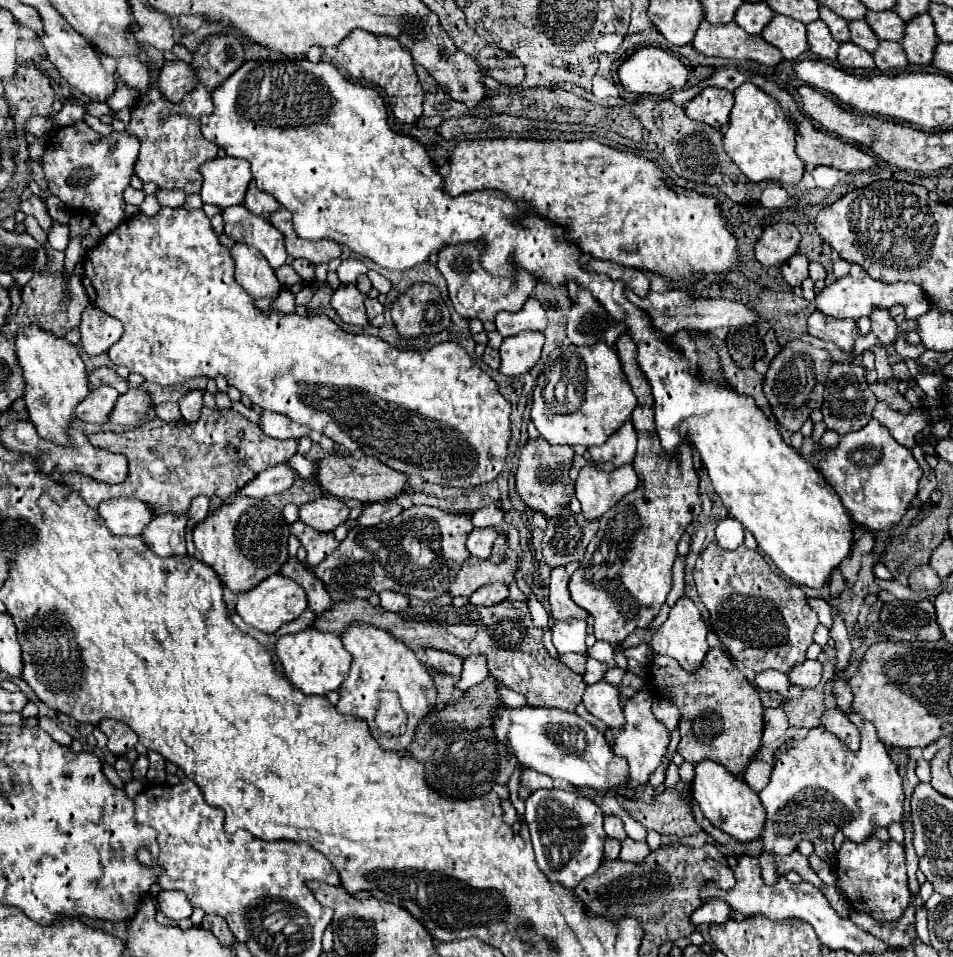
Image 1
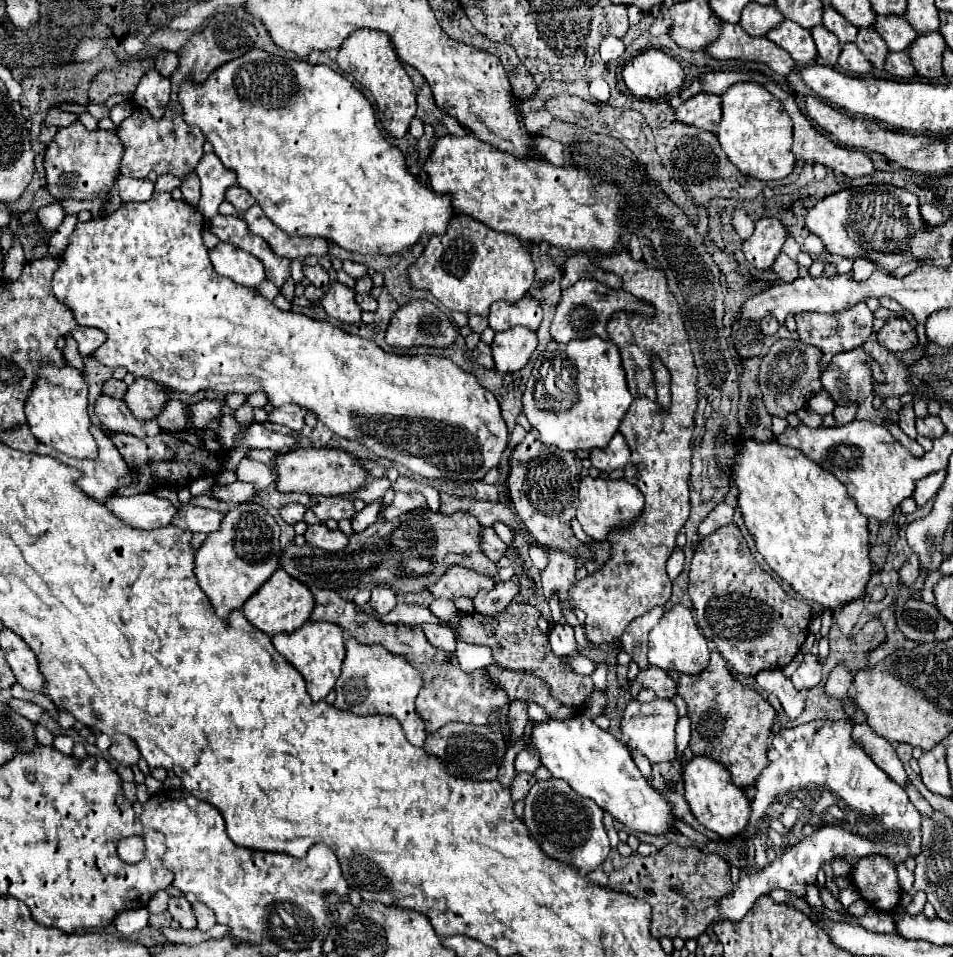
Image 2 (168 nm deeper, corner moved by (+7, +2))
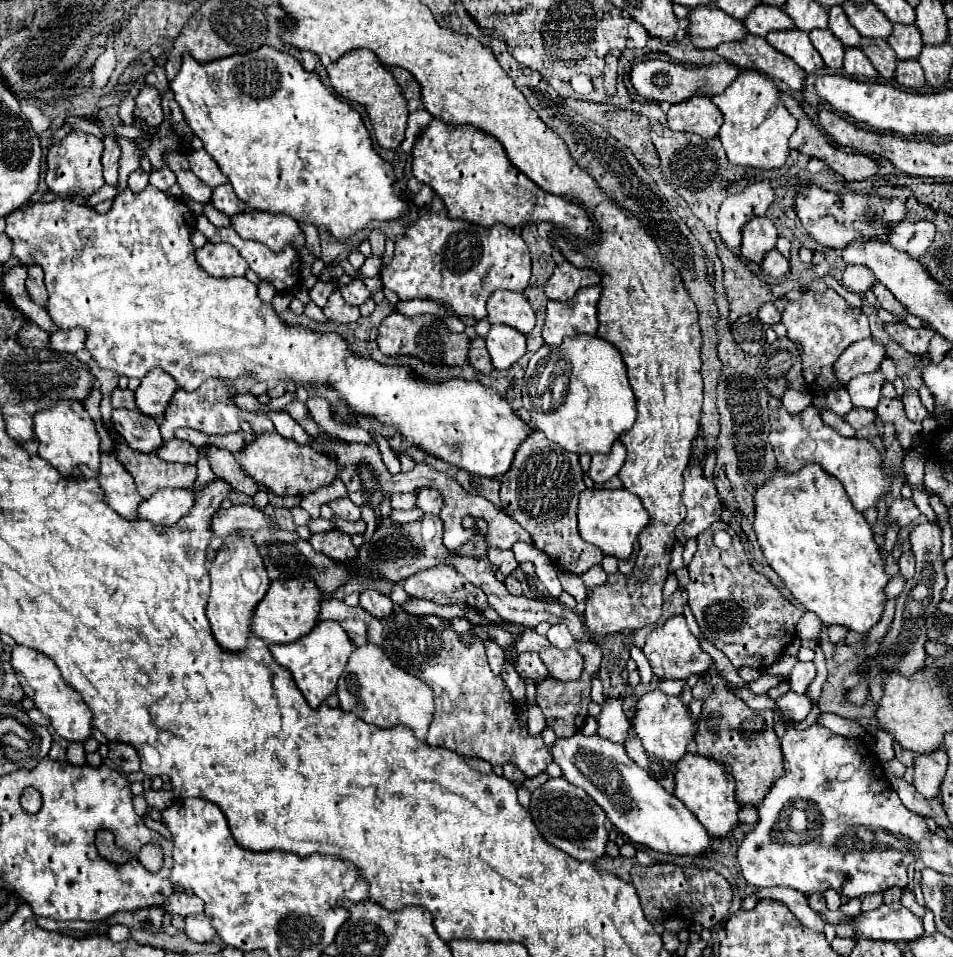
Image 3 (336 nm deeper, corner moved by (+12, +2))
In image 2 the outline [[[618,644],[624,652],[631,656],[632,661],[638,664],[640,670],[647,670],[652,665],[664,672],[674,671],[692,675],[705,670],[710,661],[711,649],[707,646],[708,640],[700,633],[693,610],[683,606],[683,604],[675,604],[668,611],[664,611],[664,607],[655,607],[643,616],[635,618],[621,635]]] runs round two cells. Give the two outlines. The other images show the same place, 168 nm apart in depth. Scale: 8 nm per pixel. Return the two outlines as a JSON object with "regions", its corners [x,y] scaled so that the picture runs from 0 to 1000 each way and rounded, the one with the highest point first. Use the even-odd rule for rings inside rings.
{"regions":[[[[708,631],[680,662],[680,689],[684,696],[697,702],[707,701],[715,704],[733,704],[745,691],[746,678],[743,669],[735,661],[726,636]]],[[[687,634],[661,650],[648,671],[651,677],[662,685],[672,700],[683,697],[680,689],[680,662],[697,644],[697,634]]]]}

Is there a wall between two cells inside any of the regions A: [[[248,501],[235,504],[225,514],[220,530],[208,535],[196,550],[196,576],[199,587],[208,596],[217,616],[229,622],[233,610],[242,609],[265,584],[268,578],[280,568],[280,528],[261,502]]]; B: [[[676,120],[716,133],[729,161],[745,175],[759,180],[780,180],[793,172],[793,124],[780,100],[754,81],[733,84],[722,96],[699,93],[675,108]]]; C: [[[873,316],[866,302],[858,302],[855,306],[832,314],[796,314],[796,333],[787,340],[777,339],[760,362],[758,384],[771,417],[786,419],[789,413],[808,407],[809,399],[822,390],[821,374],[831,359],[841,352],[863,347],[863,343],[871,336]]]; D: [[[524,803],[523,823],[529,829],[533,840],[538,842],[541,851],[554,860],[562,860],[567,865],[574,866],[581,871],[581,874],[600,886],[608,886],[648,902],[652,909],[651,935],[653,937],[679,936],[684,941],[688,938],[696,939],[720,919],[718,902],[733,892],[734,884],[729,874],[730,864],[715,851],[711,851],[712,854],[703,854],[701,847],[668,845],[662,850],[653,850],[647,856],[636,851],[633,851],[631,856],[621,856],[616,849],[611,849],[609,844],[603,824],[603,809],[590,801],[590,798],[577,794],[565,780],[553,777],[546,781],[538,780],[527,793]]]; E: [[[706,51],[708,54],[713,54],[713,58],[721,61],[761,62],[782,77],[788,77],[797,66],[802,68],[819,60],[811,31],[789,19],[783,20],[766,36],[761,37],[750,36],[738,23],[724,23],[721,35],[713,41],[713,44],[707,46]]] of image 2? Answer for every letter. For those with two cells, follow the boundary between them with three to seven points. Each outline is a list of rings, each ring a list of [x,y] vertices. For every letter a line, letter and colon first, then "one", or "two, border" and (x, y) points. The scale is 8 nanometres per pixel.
A: one
B: two, border (720, 96), (721, 119), (715, 129), (716, 132)
C: two, border (793, 335), (804, 343), (814, 345), (820, 351), (819, 369), (821, 371)
D: two, border (612, 849), (607, 854), (607, 857), (586, 875)
E: two, border (765, 36), (782, 47), (797, 65)

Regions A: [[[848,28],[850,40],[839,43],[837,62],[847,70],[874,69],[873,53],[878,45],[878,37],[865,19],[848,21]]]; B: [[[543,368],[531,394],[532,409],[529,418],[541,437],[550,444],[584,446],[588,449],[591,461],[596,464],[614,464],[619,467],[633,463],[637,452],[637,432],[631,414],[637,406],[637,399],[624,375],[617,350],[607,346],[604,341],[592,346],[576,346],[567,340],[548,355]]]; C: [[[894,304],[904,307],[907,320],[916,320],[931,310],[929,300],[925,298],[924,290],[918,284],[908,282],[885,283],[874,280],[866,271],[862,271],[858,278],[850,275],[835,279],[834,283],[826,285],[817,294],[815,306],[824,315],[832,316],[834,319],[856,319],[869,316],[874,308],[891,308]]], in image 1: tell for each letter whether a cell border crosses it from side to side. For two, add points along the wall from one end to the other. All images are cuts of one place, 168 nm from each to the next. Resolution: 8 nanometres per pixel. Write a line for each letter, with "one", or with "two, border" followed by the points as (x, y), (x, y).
A: two, border (849, 42), (851, 41), (872, 53)
B: two, border (630, 417), (600, 444), (587, 448)
C: one

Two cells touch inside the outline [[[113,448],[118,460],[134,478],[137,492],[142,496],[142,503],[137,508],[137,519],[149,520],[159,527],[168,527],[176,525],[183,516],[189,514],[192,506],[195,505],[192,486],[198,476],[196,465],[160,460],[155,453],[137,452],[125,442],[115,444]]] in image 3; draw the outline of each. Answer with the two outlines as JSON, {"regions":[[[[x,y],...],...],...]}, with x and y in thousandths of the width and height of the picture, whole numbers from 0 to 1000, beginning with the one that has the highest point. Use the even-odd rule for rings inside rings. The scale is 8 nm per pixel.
{"regions":[[[[131,462],[121,464],[119,468],[124,481],[141,499],[144,514],[151,522],[173,510],[201,511],[208,497],[204,485],[168,481],[163,473],[144,472]]],[[[173,510],[149,522],[144,531],[144,542],[156,543],[167,551],[185,549],[205,528],[203,511]]]]}

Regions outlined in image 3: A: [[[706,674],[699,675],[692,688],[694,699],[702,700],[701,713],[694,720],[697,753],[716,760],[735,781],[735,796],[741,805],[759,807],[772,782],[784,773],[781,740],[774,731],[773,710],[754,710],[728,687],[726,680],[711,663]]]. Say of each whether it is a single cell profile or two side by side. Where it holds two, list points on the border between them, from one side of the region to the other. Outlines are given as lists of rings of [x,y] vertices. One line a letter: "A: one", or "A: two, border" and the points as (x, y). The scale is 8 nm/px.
A: one

